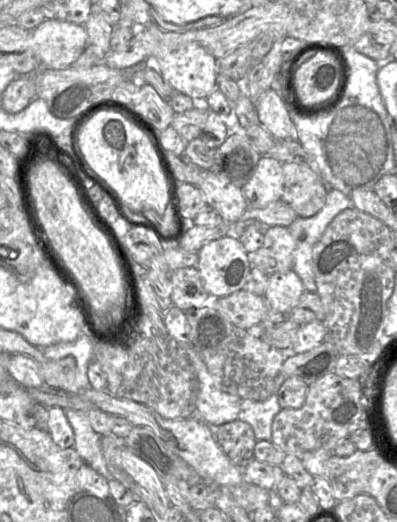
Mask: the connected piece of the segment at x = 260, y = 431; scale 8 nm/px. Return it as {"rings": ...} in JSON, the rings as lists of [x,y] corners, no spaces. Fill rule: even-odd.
{"rings":[[[279,373],[272,394],[265,401],[242,400],[238,419],[249,424],[257,441],[271,441],[274,417],[282,410],[278,392],[288,377]]]}

